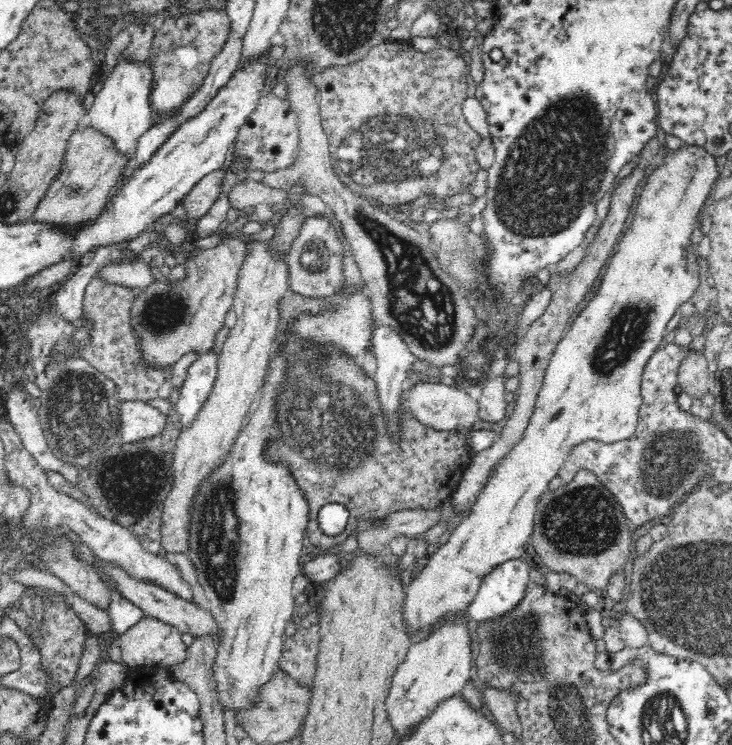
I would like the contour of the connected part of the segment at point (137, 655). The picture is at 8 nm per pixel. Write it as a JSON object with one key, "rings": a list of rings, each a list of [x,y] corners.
{"rings":[[[144,616],[119,635],[117,643],[122,651],[122,660],[128,667],[171,667],[187,657],[182,635],[181,630],[174,625],[166,624],[152,616]]]}

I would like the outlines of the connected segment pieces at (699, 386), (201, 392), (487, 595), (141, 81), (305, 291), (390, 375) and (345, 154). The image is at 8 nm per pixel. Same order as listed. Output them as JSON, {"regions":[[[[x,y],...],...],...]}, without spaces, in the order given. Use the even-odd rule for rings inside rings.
{"regions":[[[[703,352],[687,353],[680,366],[680,374],[678,374],[679,391],[700,399],[704,394],[708,394],[708,390],[710,391],[713,379]]],[[[213,350],[207,351],[188,368],[188,374],[183,382],[182,388],[179,389],[178,402],[173,406],[176,410],[176,416],[183,427],[190,426],[197,417],[203,404],[206,402],[214,386],[214,380],[218,369],[218,353]]],[[[520,559],[498,565],[481,582],[467,612],[477,624],[506,616],[521,604],[527,595],[532,566]]],[[[120,56],[116,66],[107,74],[101,90],[95,95],[92,106],[87,110],[91,118],[90,127],[110,138],[114,143],[114,149],[126,157],[126,164],[122,166],[122,170],[118,170],[118,178],[110,188],[106,202],[123,189],[125,182],[129,181],[137,169],[135,158],[139,138],[152,126],[151,102],[148,101],[151,82],[152,69],[148,67],[148,60],[138,63]]],[[[310,215],[302,224],[286,262],[291,277],[290,291],[306,297],[332,298],[345,289],[342,264],[344,244],[336,236],[336,230],[332,228],[331,223],[332,220],[327,217]]],[[[378,324],[372,330],[371,344],[376,356],[376,383],[379,401],[384,412],[398,408],[407,373],[418,359],[392,328]]],[[[427,36],[410,37],[406,43],[384,41],[372,47],[362,60],[349,65],[334,65],[324,69],[316,83],[315,97],[319,104],[322,130],[328,139],[332,168],[344,181],[344,184],[372,201],[377,200],[384,208],[396,206],[399,209],[423,195],[433,194],[435,197],[450,197],[462,193],[464,188],[468,188],[476,180],[476,174],[478,174],[479,168],[476,163],[475,150],[478,143],[482,142],[482,138],[472,130],[472,125],[466,122],[462,113],[462,101],[469,96],[469,91],[464,86],[468,76],[467,71],[466,63],[458,52],[439,46],[436,37]]]]}

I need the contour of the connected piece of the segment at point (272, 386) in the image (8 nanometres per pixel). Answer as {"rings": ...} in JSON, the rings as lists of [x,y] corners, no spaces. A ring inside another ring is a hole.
{"rings":[[[282,355],[273,356],[270,361],[270,368],[267,372],[266,380],[263,382],[263,386],[260,388],[260,394],[254,406],[251,408],[251,412],[247,416],[246,422],[241,428],[241,432],[235,438],[232,450],[227,454],[226,460],[219,466],[201,485],[198,494],[194,497],[192,519],[190,521],[189,528],[189,550],[188,557],[195,567],[197,574],[197,582],[203,588],[203,592],[208,600],[210,600],[211,615],[216,619],[216,627],[218,627],[217,636],[217,652],[216,658],[214,658],[214,666],[210,670],[210,674],[214,677],[214,688],[218,693],[218,705],[222,708],[230,708],[236,713],[236,720],[238,722],[238,714],[244,712],[244,709],[250,709],[252,706],[256,706],[260,702],[261,688],[273,678],[275,672],[278,670],[279,661],[282,658],[282,649],[284,646],[284,632],[286,632],[286,624],[290,621],[292,616],[292,610],[294,610],[294,600],[296,594],[293,590],[294,577],[300,574],[300,558],[305,551],[302,545],[304,530],[306,530],[307,523],[309,520],[308,516],[308,503],[302,495],[302,491],[298,489],[290,469],[284,468],[282,463],[272,464],[268,461],[264,461],[262,457],[262,448],[264,448],[264,442],[268,438],[274,438],[278,436],[280,431],[276,429],[276,419],[274,419],[274,400],[276,400],[276,390],[280,388],[280,383],[283,382],[283,373],[285,372],[285,363],[282,359]]]}

